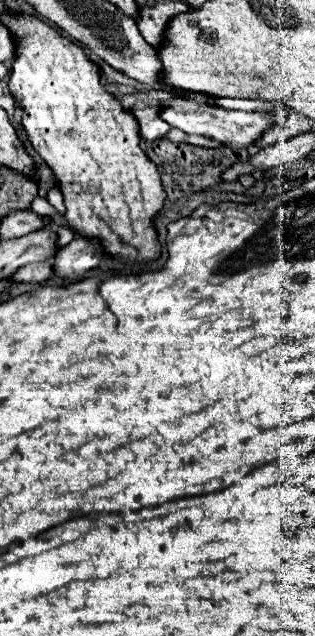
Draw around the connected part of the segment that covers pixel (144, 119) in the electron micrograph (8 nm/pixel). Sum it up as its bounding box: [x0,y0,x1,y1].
[132,102,170,142]

